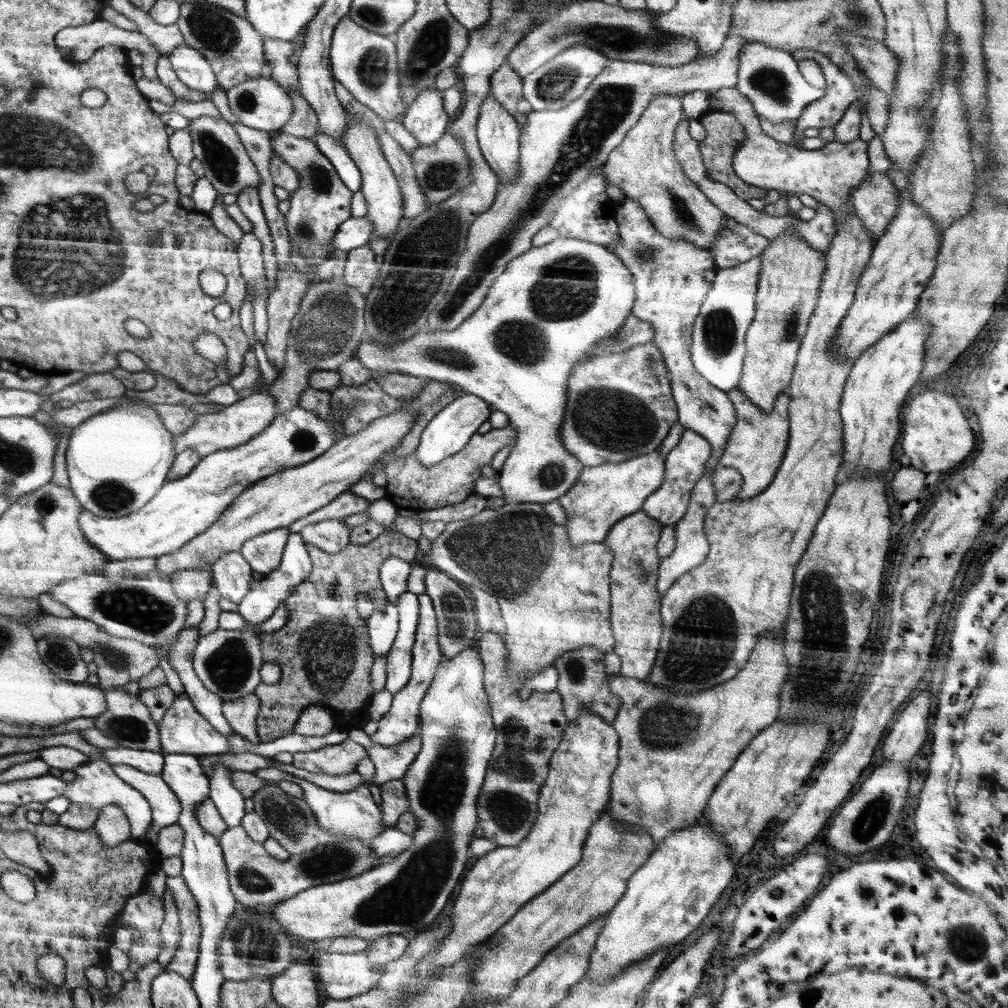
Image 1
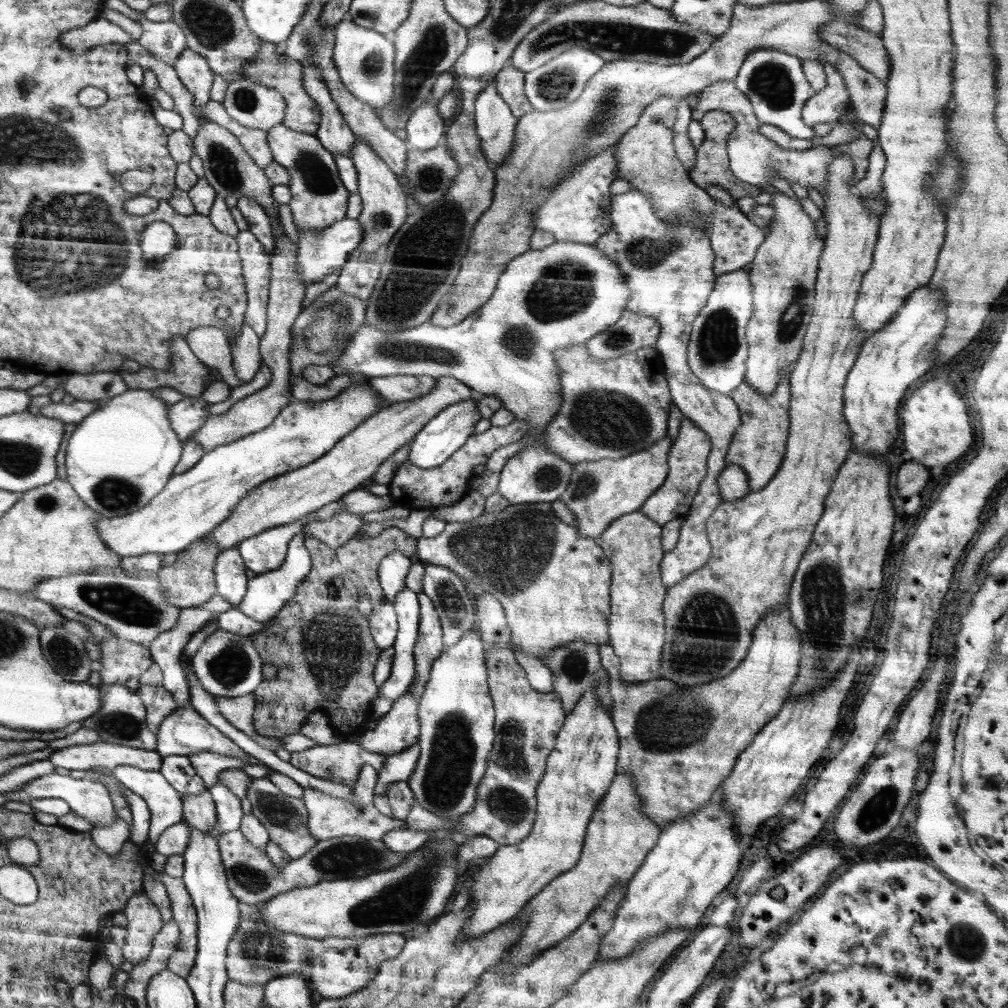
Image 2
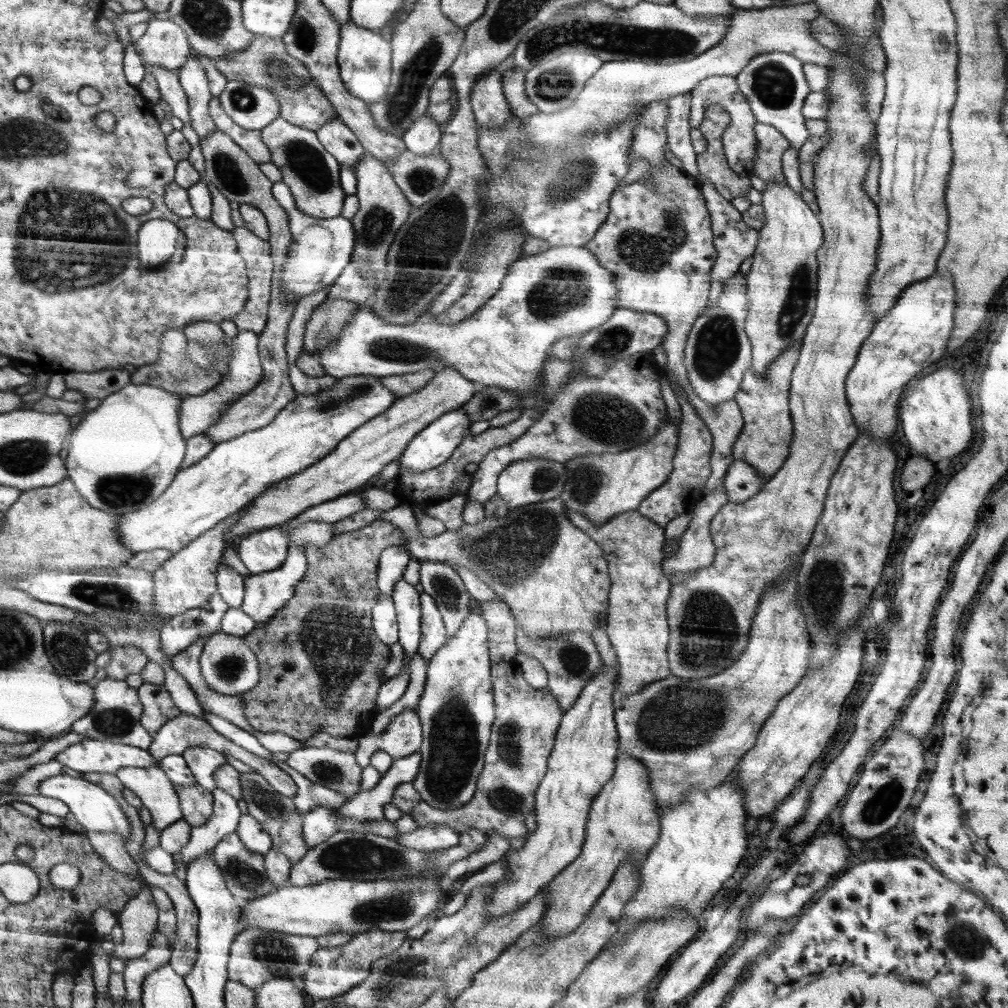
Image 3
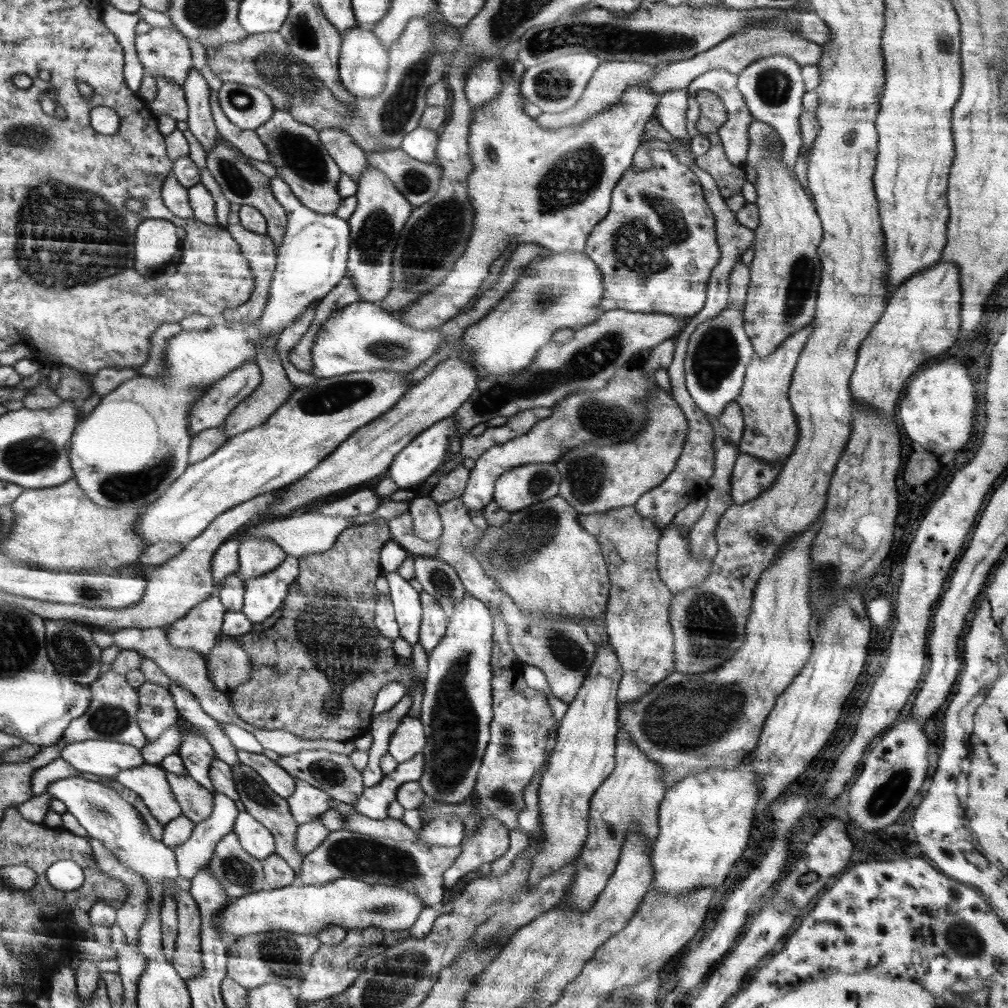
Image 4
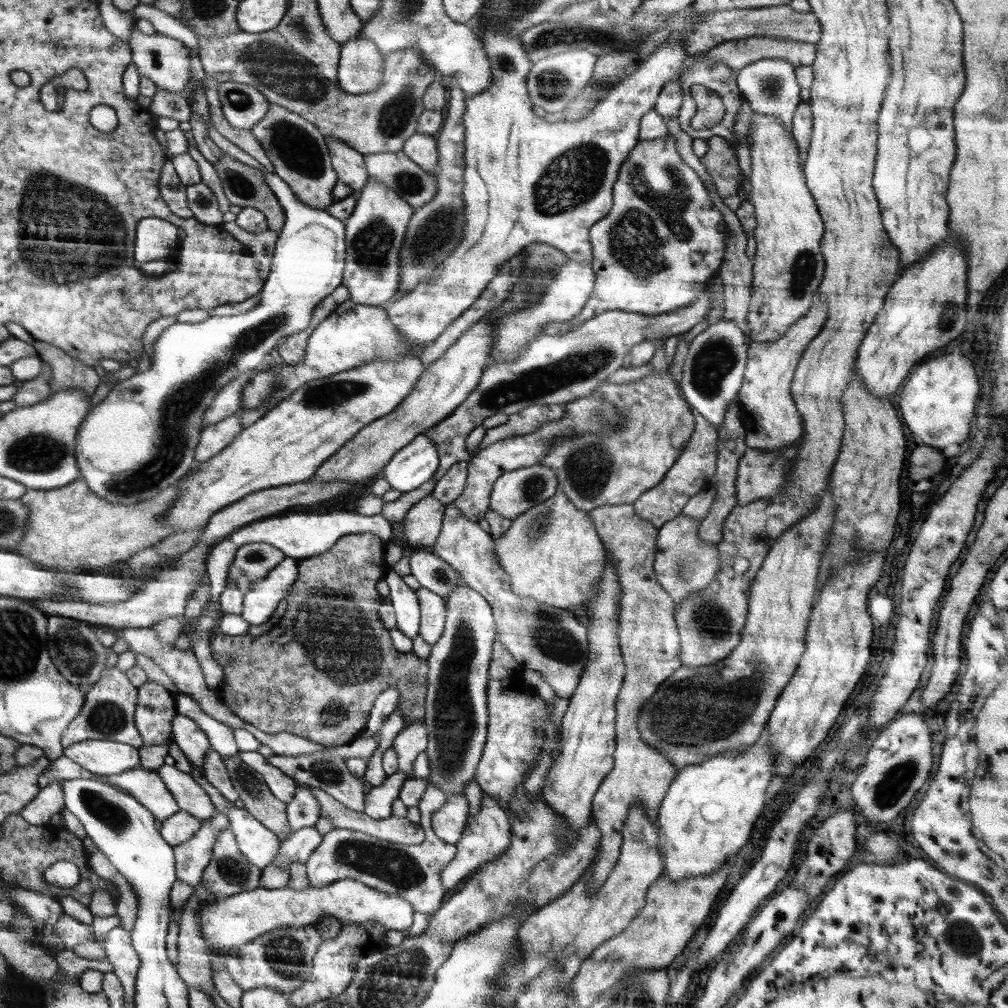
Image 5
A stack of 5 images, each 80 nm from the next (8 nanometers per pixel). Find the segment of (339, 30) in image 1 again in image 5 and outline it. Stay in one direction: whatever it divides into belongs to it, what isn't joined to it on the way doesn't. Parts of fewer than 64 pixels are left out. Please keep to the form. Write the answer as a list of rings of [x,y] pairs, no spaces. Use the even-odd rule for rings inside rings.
[[[356,35],[341,44],[337,81],[341,90],[364,94],[378,90],[385,69],[385,57],[368,37]]]

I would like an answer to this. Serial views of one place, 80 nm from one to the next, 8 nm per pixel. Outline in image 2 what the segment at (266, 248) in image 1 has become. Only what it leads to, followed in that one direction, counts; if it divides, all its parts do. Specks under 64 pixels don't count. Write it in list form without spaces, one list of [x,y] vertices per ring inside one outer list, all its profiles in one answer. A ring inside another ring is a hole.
[[[250,198],[238,199],[237,207],[248,223],[248,232],[252,233],[258,239],[258,242],[264,245],[265,253],[271,259],[275,247],[275,238],[270,219],[264,212],[265,208]]]

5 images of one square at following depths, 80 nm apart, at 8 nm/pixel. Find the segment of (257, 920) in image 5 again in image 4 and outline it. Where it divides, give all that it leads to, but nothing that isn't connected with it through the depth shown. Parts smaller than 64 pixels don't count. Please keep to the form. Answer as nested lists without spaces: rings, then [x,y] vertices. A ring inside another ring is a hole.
[[[344,877],[323,885],[304,886],[294,883],[275,889],[264,888],[252,894],[230,899],[228,907],[224,911],[220,911],[217,929],[225,932],[226,937],[224,937],[224,940],[228,944],[234,943],[237,938],[271,931],[272,929],[290,930],[296,934],[314,935],[317,935],[330,925],[340,926],[346,930],[378,926],[389,931],[408,931],[425,909],[424,905],[425,902],[420,897],[417,897],[416,893],[411,893],[408,889],[383,884],[371,885],[360,879]]]

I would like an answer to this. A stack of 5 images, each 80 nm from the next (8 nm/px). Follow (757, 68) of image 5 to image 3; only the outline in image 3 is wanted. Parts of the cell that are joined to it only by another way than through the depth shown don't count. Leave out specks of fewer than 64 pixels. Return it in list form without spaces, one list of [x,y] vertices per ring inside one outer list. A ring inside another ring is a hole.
[[[772,51],[757,54],[751,58],[750,62],[747,62],[747,65],[735,76],[738,90],[750,103],[752,114],[757,122],[774,126],[790,141],[790,149],[784,152],[781,163],[785,182],[790,189],[794,190],[794,193],[798,194],[802,191],[803,185],[799,172],[799,151],[810,137],[802,112],[805,98],[811,91],[805,79],[804,65],[792,54]]]

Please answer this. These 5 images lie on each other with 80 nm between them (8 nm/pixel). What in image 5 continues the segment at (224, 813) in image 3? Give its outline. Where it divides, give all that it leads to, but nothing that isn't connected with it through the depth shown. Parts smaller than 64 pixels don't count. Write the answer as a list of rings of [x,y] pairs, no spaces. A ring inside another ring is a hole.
[[[216,807],[214,816],[202,821],[199,831],[190,840],[174,847],[177,877],[182,882],[193,887],[201,882],[204,869],[212,858],[216,837],[227,828],[227,816]]]

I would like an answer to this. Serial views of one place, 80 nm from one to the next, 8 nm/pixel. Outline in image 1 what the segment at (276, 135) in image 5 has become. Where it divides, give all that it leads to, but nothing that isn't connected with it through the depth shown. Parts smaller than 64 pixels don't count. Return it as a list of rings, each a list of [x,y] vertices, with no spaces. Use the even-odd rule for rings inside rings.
[[[280,130],[279,133],[278,137],[271,139],[273,154],[288,166],[292,166],[300,176],[298,189],[289,198],[290,211],[284,217],[289,242],[298,246],[298,252],[306,262],[325,260],[329,256],[331,240],[336,230],[344,221],[351,218],[353,193],[344,186],[328,158],[318,151],[314,138],[298,138]]]

